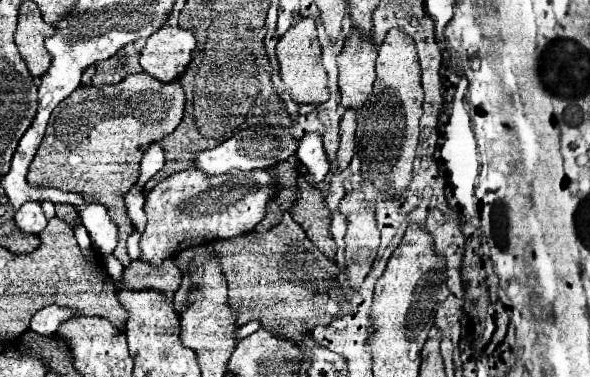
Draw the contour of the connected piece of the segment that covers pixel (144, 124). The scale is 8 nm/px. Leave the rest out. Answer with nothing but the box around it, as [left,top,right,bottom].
[28,71,184,267]

